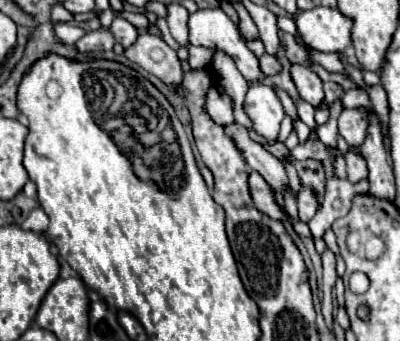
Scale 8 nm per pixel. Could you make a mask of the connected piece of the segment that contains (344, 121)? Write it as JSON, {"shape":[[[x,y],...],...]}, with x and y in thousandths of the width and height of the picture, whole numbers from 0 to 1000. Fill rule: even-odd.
{"shape":[[[855,320],[845,343],[845,390],[870,413],[870,425],[900,425],[910,413],[920,378],[920,355],[910,331],[895,320]]]}

